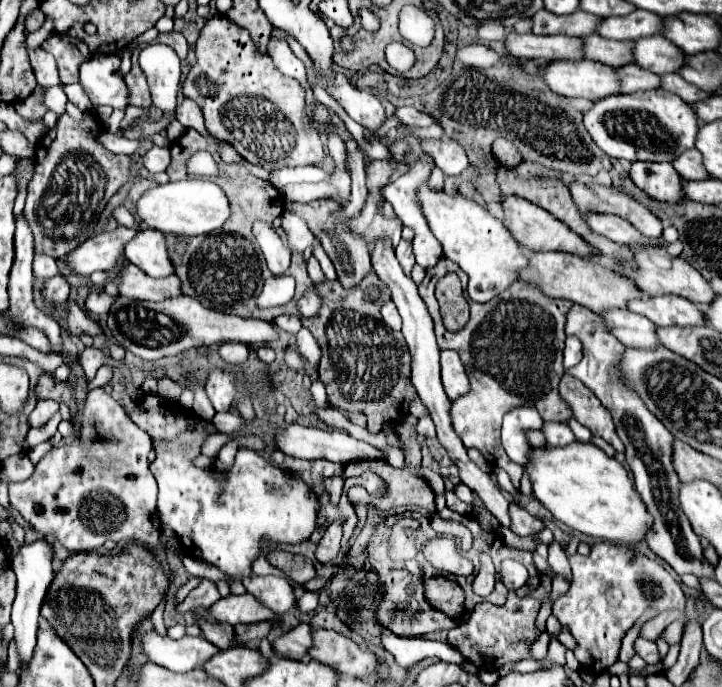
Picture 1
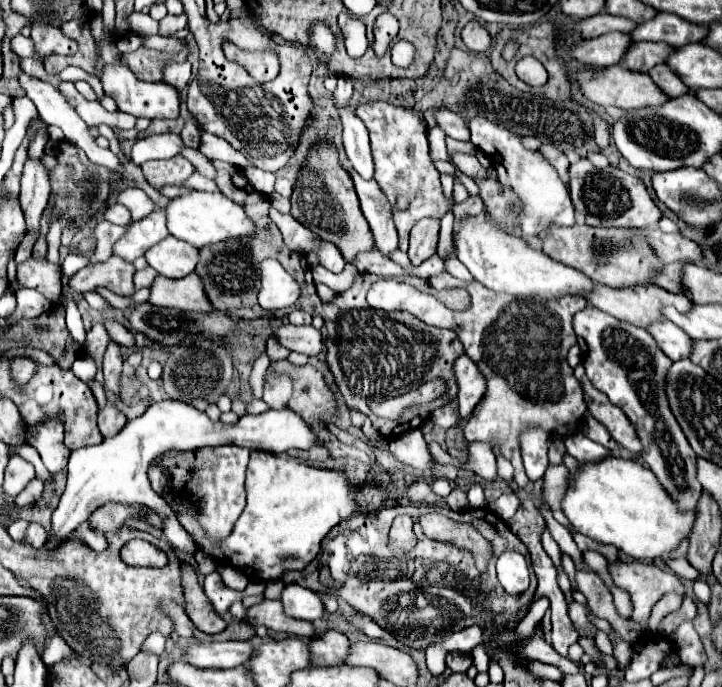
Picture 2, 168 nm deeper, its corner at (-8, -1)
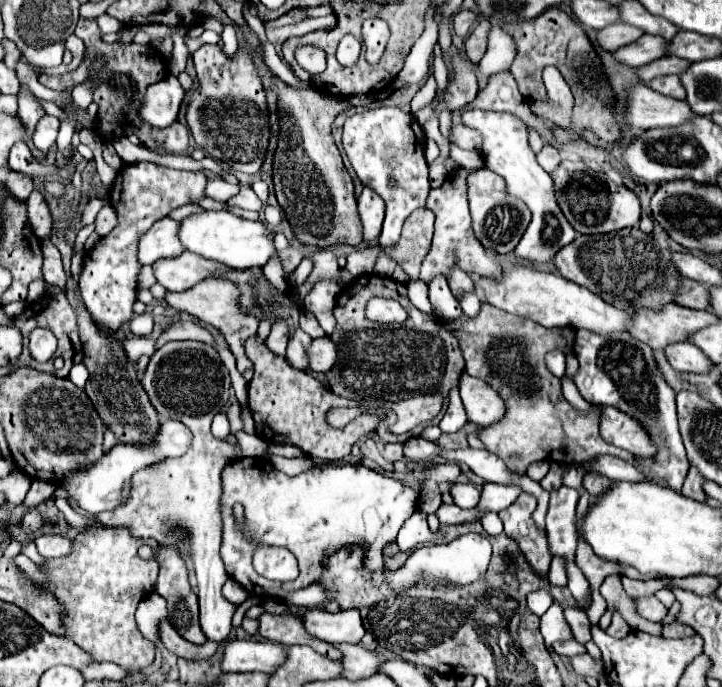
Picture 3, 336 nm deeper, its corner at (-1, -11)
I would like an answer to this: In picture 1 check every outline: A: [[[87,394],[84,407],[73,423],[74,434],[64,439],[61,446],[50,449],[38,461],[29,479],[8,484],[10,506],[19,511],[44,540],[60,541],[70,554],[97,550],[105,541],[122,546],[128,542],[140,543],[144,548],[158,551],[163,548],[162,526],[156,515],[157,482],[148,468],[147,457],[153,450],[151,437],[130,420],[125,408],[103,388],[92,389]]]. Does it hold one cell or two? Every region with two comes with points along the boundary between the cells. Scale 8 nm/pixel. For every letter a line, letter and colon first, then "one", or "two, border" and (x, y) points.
A: one

